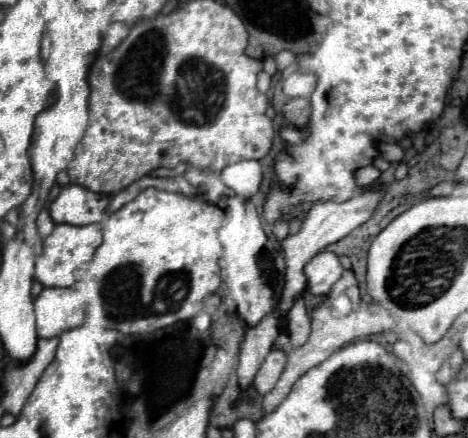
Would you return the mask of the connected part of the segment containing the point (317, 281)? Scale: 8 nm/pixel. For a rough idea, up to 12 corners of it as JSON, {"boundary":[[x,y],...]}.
{"boundary":[[334,252],[306,266],[306,292],[326,296],[344,268]]}

